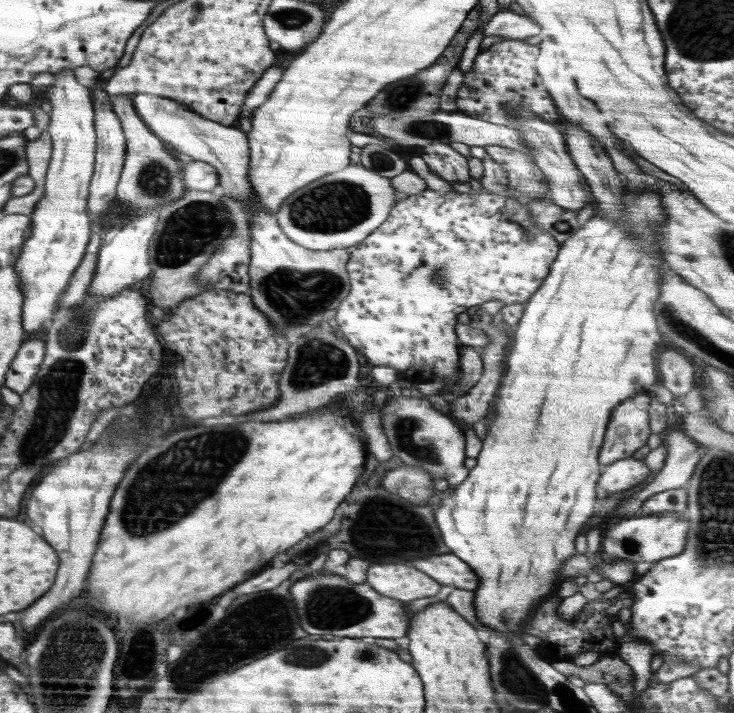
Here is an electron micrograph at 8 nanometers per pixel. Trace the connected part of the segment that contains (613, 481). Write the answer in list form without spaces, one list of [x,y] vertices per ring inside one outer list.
[[[634,457],[623,458],[604,467],[604,474],[601,474],[600,488],[606,490],[608,494],[628,490],[636,484],[640,484],[650,475],[649,468],[645,462]]]

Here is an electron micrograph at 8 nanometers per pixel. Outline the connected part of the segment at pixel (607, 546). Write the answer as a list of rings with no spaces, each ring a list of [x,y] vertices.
[[[652,514],[640,516],[640,518],[626,518],[618,522],[602,540],[602,550],[607,556],[628,562],[656,562],[668,557],[675,557],[684,550],[686,544],[686,534],[688,534],[688,522],[682,520],[678,514]]]

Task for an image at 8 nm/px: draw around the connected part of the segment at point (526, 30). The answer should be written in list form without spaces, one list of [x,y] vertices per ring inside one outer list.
[[[510,9],[500,10],[484,25],[484,36],[502,36],[522,40],[544,33],[541,26],[528,15],[516,14]]]

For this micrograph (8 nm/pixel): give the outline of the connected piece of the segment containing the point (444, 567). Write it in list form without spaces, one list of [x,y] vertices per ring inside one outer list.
[[[440,554],[430,558],[416,558],[410,564],[440,584],[454,584],[456,588],[473,591],[478,586],[474,571],[454,554]]]

